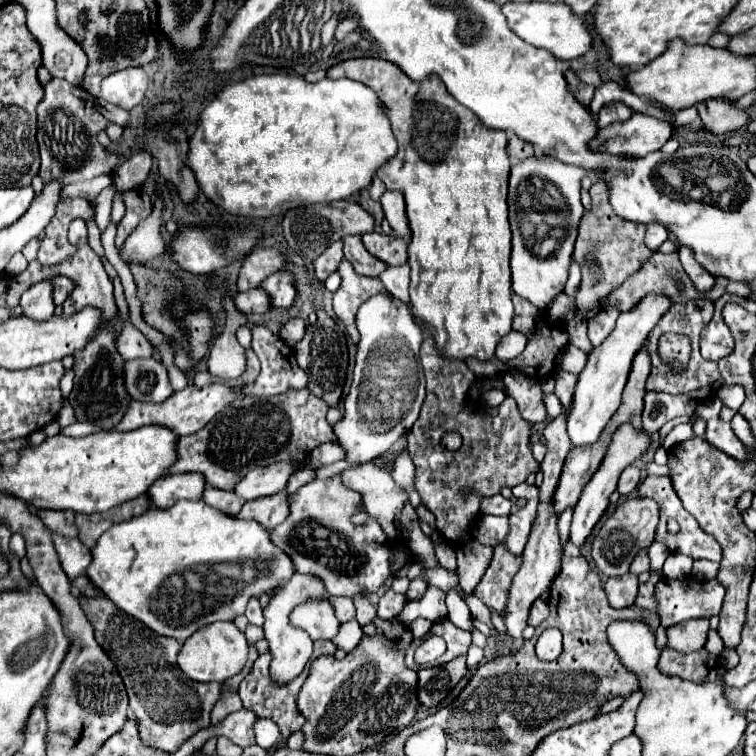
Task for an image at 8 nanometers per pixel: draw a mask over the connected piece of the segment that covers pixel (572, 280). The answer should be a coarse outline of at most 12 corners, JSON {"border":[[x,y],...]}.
{"border":[[572,262],[564,292],[576,296],[580,286],[580,268]]}

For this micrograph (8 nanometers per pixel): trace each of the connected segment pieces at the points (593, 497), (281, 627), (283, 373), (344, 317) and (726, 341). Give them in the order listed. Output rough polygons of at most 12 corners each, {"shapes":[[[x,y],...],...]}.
{"shapes":[[[622,424],[586,484],[570,540],[582,546],[608,508],[626,466],[646,454],[652,436]],[[290,576],[264,608],[274,682],[304,670],[312,640],[290,626],[302,602],[328,598],[320,578]],[[254,326],[262,370],[240,390],[252,396],[306,388],[294,352],[266,326]],[[348,260],[338,272],[334,312],[358,342],[360,302],[384,292],[380,278],[360,276]],[[736,294],[720,296],[714,318],[700,336],[700,352],[706,360],[726,358],[734,340],[722,318]]]}

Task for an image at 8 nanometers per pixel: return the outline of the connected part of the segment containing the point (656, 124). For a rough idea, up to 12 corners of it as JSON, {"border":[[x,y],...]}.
{"border":[[634,112],[600,128],[590,150],[642,158],[660,150],[672,126]]}

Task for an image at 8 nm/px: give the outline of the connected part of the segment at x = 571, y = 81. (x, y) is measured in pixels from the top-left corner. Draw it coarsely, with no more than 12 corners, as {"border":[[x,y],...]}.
{"border":[[566,72],[566,82],[582,106],[588,108],[594,86],[580,82],[574,72]]}

